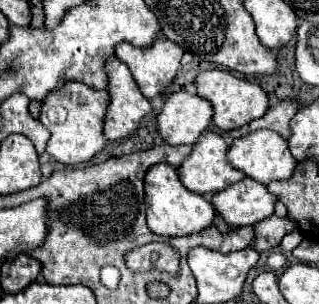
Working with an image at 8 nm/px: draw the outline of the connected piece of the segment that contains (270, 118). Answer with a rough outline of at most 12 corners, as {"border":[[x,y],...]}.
{"border":[[295,102],[271,106],[261,120],[239,130],[219,132],[239,138],[259,128],[269,128],[281,138],[289,138],[289,120],[297,112]]}

